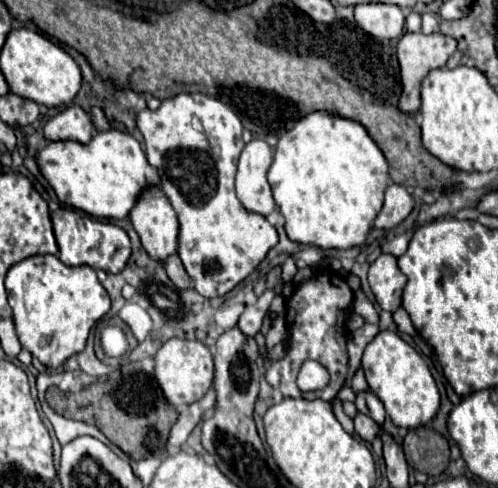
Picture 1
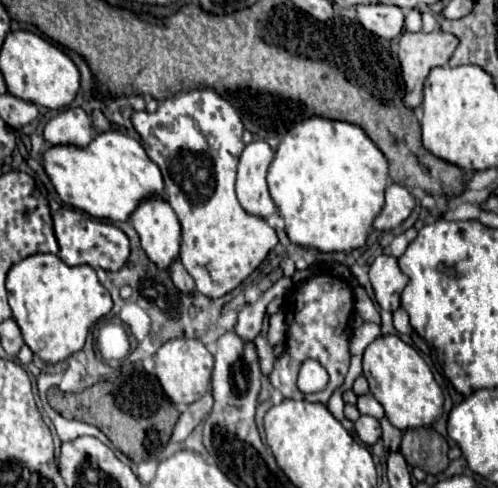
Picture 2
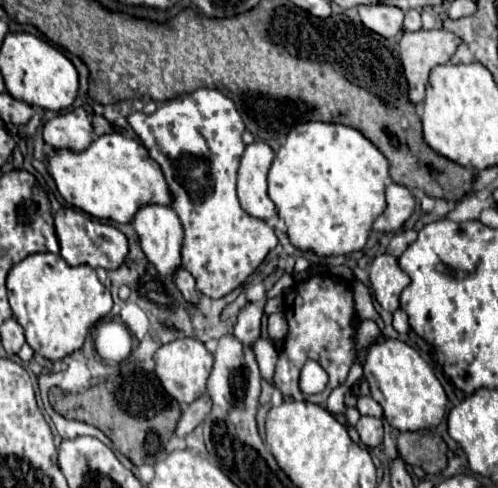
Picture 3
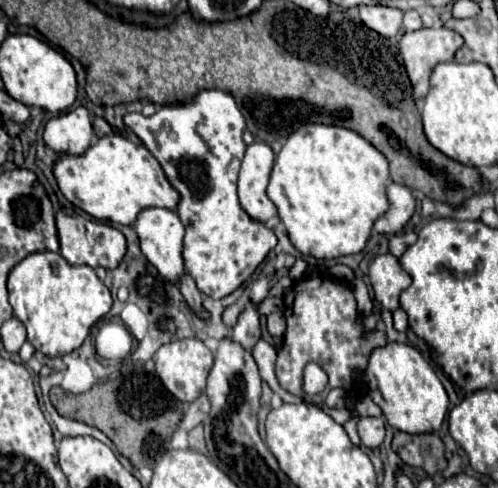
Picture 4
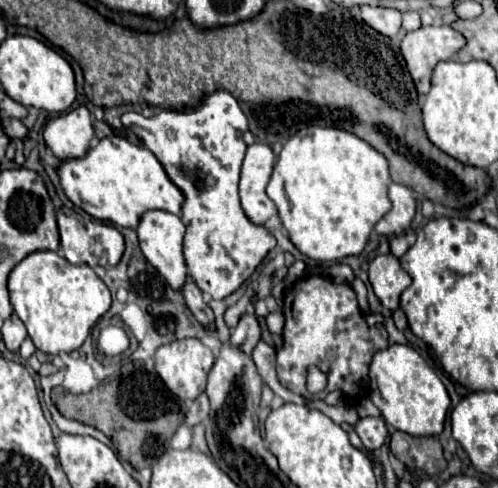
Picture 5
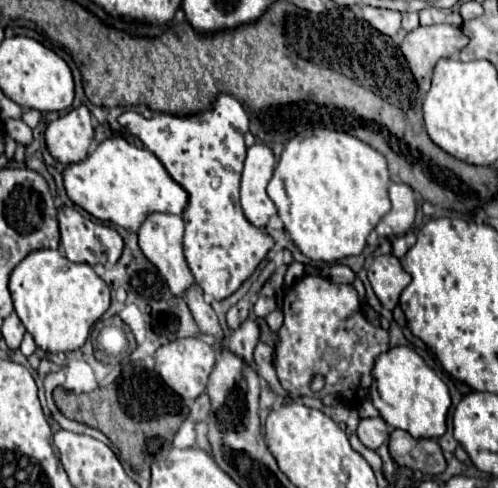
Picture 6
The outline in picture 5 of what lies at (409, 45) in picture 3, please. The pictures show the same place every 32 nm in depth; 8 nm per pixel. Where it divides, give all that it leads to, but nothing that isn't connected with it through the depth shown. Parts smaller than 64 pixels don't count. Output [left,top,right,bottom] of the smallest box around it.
[400,26,464,94]

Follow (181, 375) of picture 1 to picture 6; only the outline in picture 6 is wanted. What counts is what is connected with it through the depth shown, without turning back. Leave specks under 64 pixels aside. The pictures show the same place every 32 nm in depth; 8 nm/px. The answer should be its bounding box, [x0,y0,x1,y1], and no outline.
[154,338,216,400]

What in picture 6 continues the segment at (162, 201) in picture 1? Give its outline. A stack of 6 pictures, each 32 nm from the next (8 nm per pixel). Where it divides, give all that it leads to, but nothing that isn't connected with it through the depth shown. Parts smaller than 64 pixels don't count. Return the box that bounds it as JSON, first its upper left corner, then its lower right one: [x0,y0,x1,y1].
[138,212,194,296]

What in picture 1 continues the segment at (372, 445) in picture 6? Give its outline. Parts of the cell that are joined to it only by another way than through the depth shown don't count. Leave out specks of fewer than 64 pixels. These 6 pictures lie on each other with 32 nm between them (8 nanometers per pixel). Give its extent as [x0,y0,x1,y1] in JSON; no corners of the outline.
[354,412,378,442]

